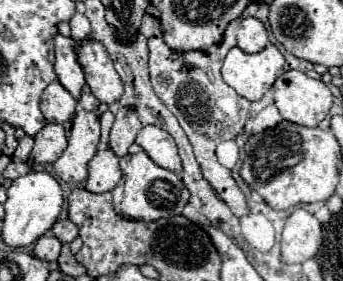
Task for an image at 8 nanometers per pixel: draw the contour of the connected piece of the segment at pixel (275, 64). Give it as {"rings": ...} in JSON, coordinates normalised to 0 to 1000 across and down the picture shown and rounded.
{"rings":[[[781,157],[746,192],[706,185],[682,164],[653,206],[647,235],[653,292],[723,356],[758,356],[822,256],[828,199],[799,157]]]}

